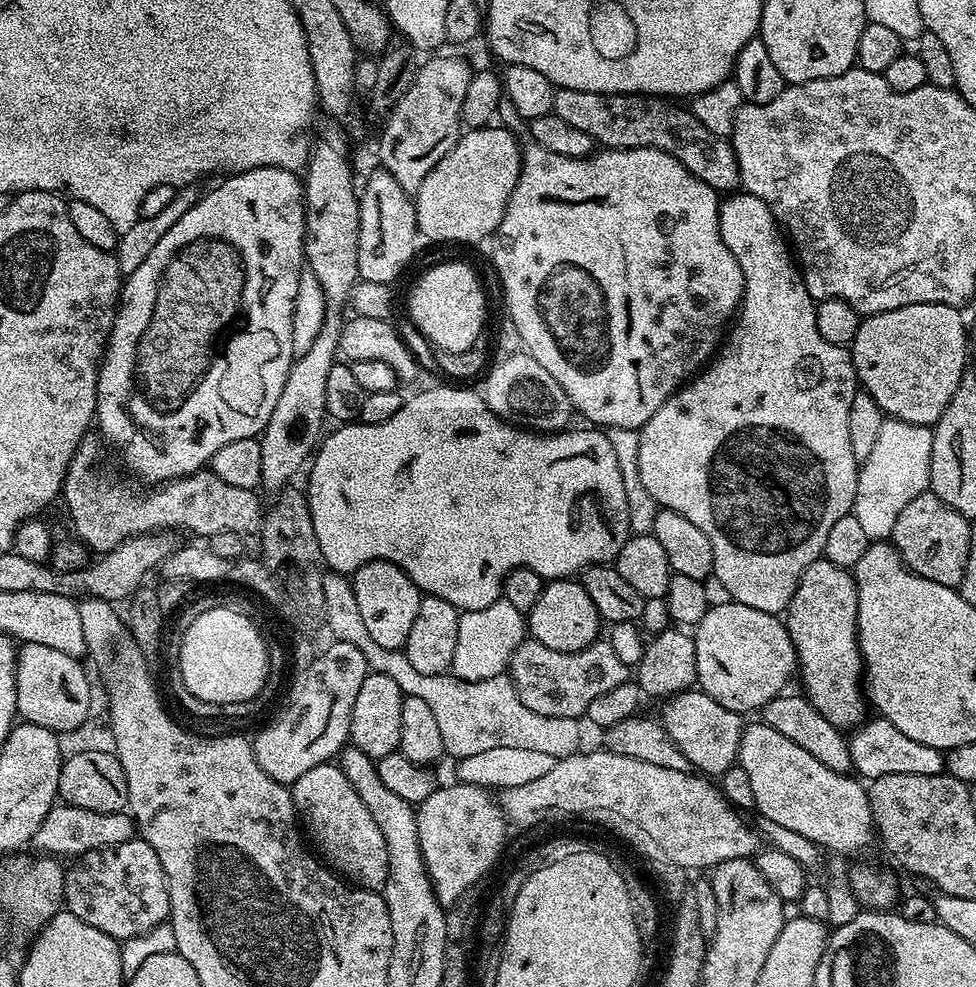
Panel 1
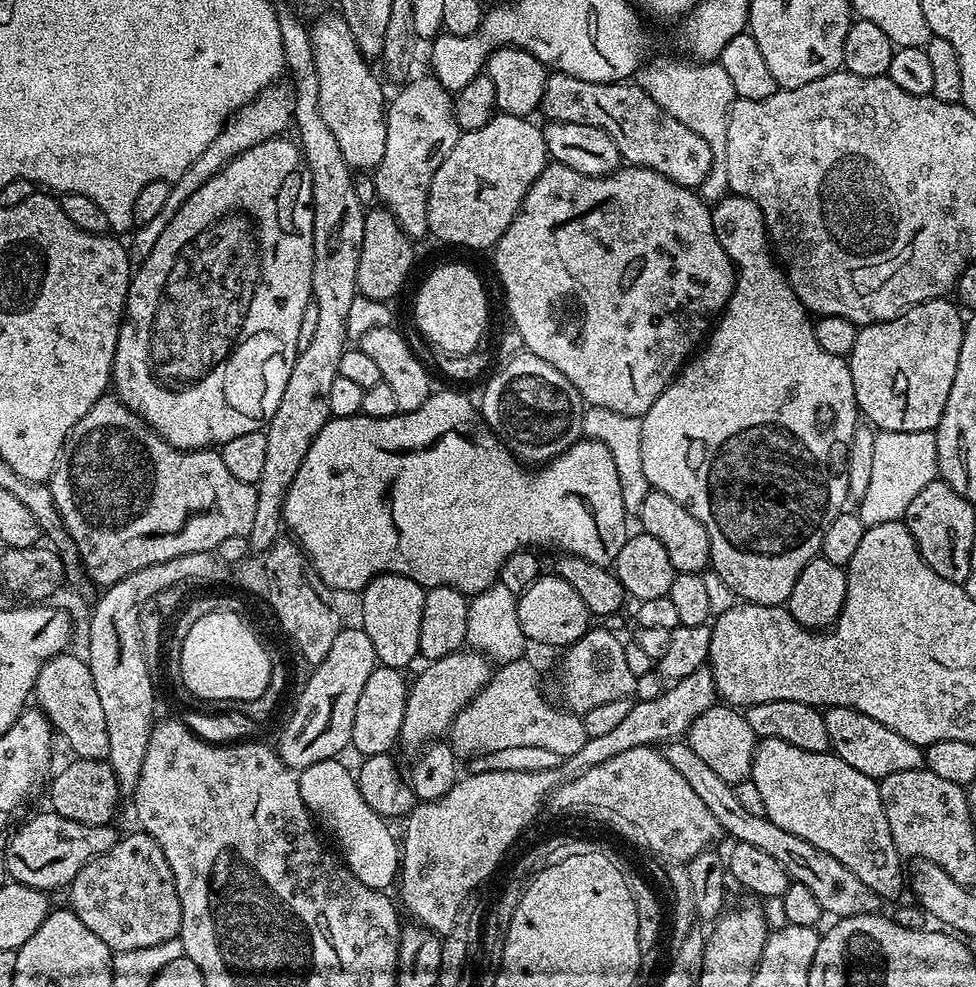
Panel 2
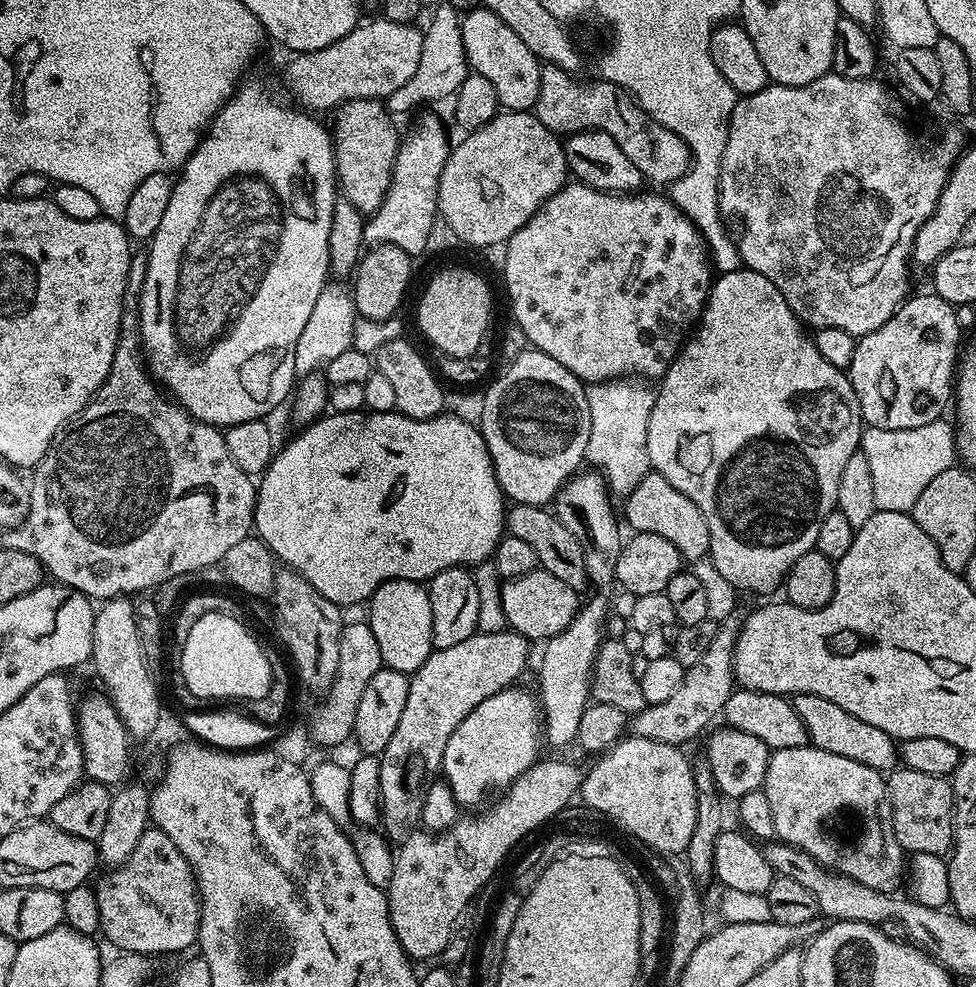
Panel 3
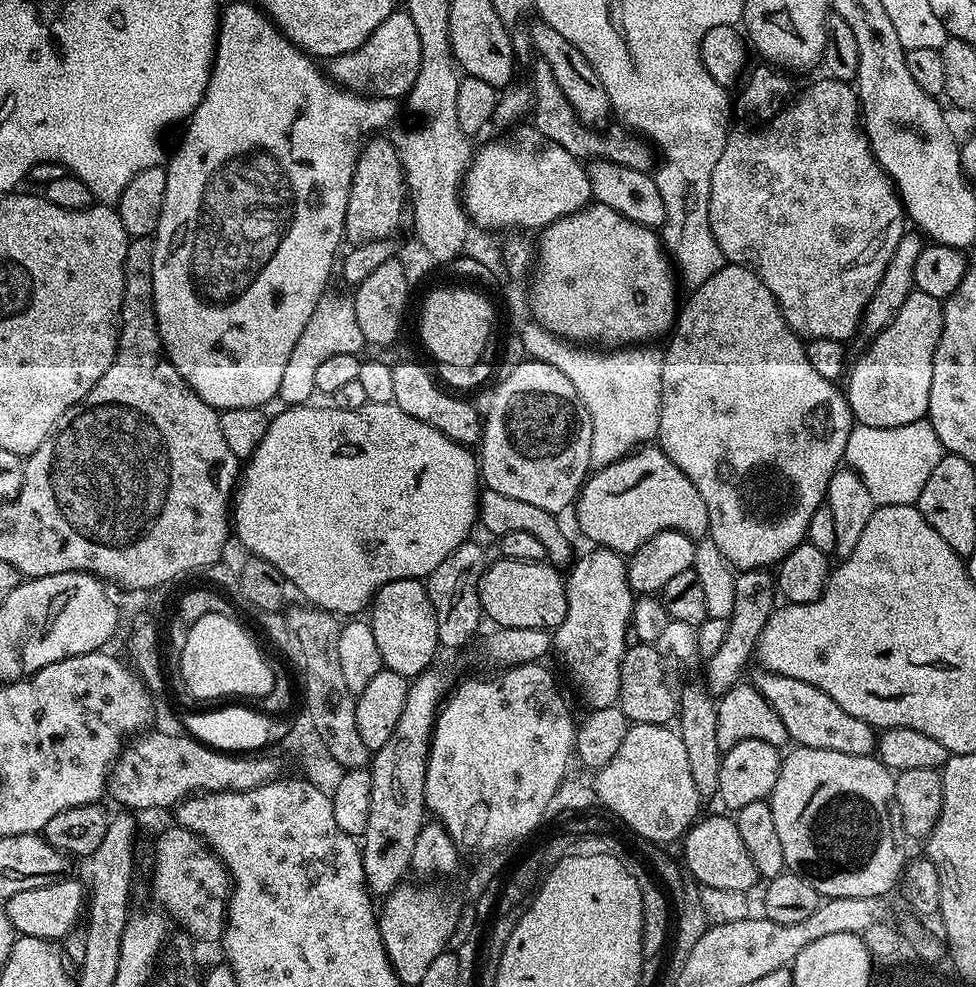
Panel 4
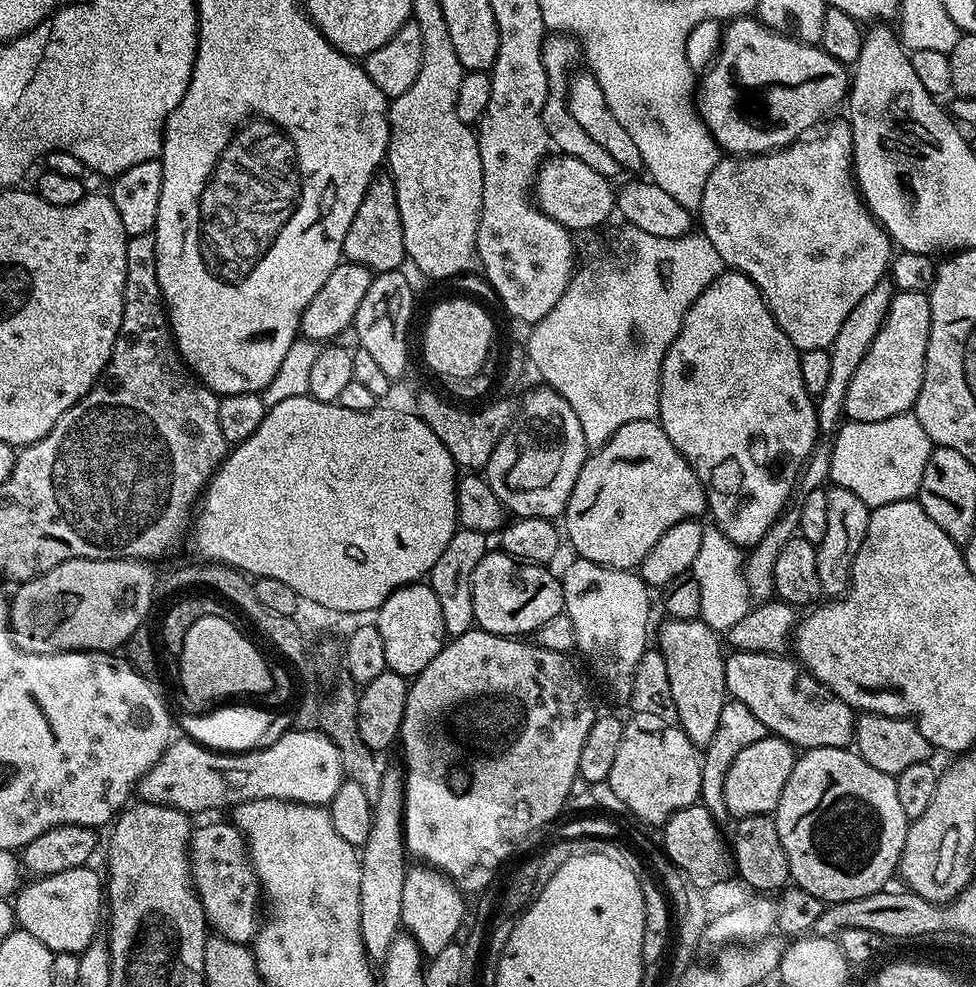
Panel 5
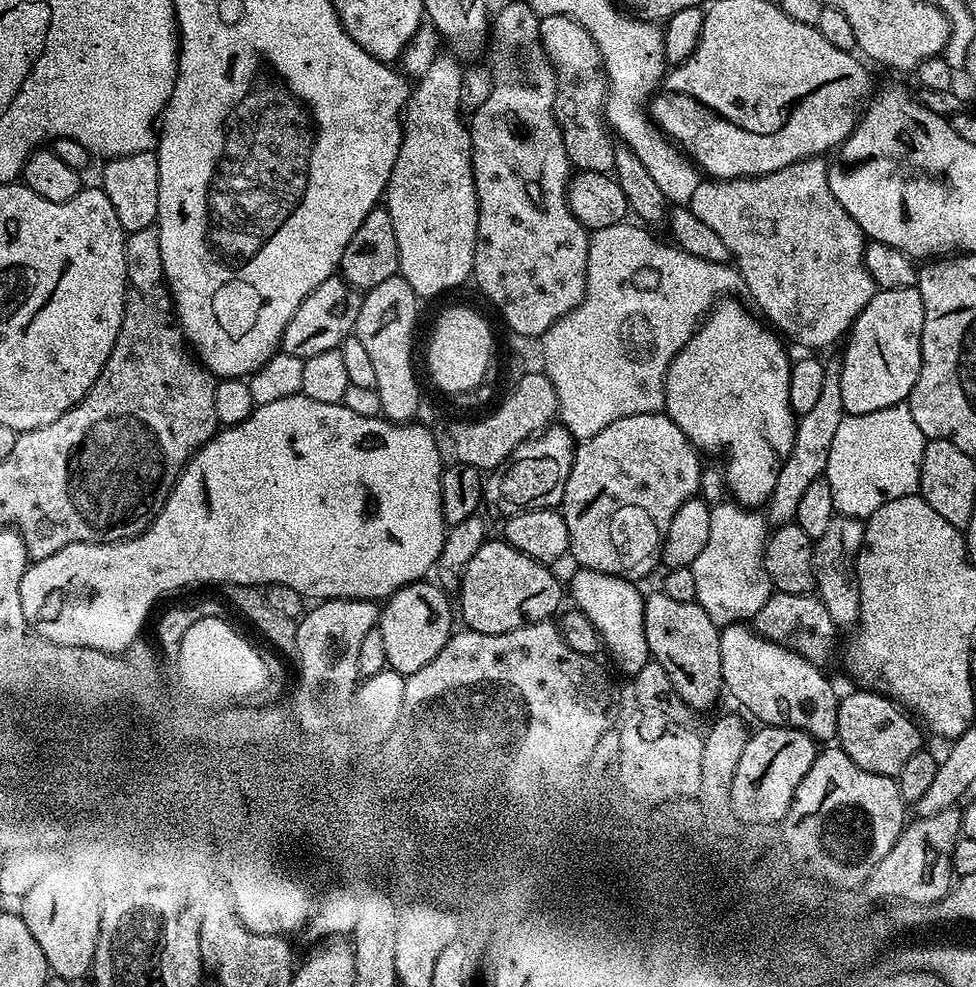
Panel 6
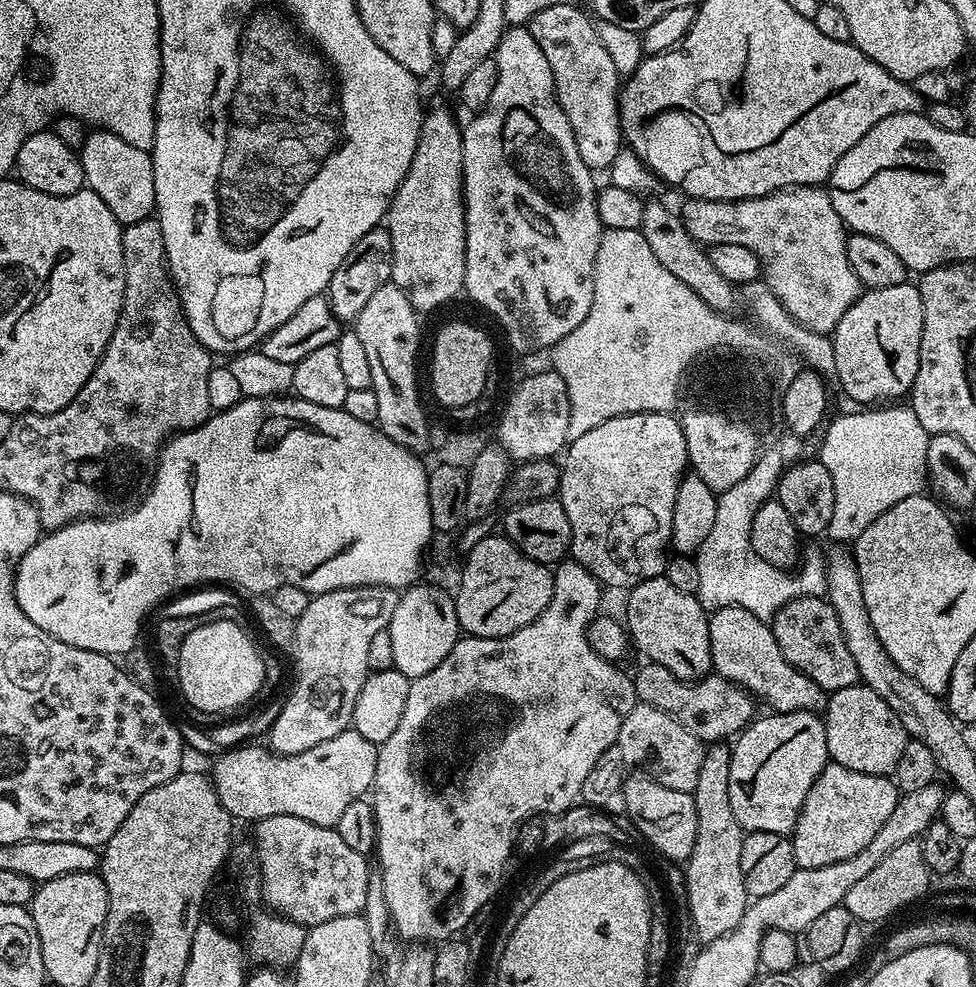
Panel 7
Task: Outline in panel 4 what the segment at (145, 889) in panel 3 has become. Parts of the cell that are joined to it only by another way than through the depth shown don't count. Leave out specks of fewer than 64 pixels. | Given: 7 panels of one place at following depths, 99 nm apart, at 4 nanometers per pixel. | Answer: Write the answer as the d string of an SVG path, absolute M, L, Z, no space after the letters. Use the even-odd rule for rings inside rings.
M171 826L172 828L168 828L164 833L161 834L160 837L156 840L156 849L152 852L152 896L157 900L159 907L163 909L165 913L179 927L183 928L185 932L188 933L189 936L192 937L193 941L200 942L200 940L205 940L206 943L212 944L221 939L224 935L224 926L226 923L226 917L228 914L228 897L230 895L230 877L226 869L224 869L223 862L216 857L215 852L212 851L211 848L208 847L207 844L204 843L203 840L200 839L199 836L195 836L190 830L186 830L185 828L181 828L179 826Z

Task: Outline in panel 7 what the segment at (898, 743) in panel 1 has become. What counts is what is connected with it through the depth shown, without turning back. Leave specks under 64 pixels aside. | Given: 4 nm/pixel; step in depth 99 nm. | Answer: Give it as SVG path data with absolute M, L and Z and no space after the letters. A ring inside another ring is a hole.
M738 606L717 608L708 617L710 630L710 654L715 675L726 678L739 688L745 688L761 705L769 704L772 712L814 712L819 713L826 704L826 693L820 689L802 670L790 666L774 638L771 627L760 620L750 610L742 610Z

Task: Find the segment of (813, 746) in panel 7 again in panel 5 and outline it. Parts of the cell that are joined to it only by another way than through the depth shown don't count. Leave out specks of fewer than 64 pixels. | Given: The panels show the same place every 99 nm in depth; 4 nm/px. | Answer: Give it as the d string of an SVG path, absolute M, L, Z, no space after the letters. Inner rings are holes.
M771 734L746 746L746 750L742 750L742 754L730 762L730 770L726 770L722 803L728 807L728 816L739 818L775 813L778 798L782 798L782 786L786 786L786 778L790 778L790 770L794 770L797 755L797 749L791 744Z

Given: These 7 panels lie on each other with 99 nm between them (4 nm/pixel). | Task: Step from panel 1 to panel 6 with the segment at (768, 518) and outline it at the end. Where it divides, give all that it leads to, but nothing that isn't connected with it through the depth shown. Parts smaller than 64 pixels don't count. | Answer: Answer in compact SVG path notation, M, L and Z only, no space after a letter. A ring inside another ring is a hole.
M724 298L703 317L696 333L678 350L666 370L663 411L701 453L720 452L723 448L728 451L726 488L735 503L764 506L772 496L778 470L782 470L782 462L794 446L798 417L790 404L792 360L784 349L785 341L752 312L747 312L736 298Z

